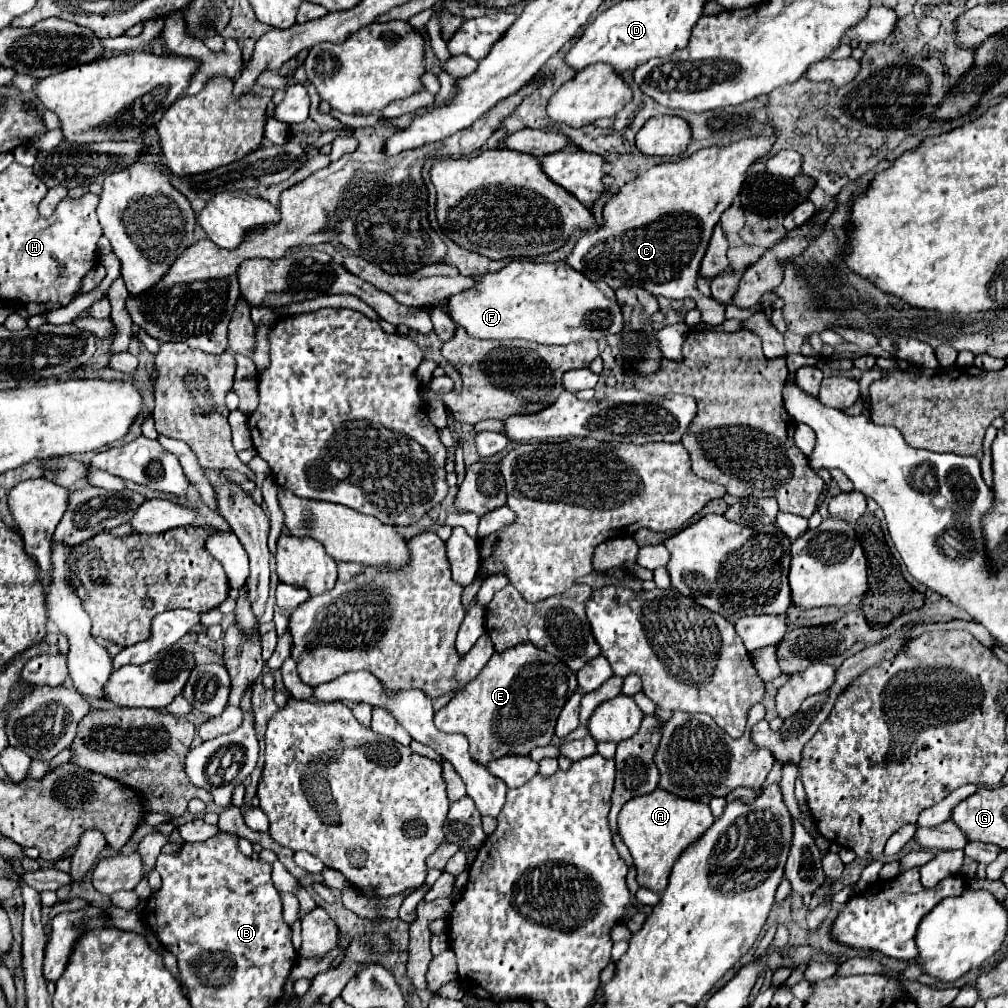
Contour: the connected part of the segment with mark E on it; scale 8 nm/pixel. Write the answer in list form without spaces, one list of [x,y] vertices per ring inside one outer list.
[[[518,644],[506,652],[494,652],[482,672],[462,688],[462,692],[454,694],[454,698],[434,714],[434,724],[440,732],[446,734],[464,734],[470,744],[470,758],[478,764],[488,764],[508,754],[530,754],[536,746],[546,746],[554,738],[554,726],[560,710],[564,708],[570,694],[576,692],[576,676],[574,672],[562,664],[556,656],[536,648],[534,644]]]

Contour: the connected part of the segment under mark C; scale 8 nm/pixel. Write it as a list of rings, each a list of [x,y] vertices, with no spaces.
[[[772,134],[756,136],[722,148],[704,148],[678,162],[652,166],[616,194],[610,194],[602,210],[602,226],[578,238],[566,264],[590,280],[604,280],[614,290],[630,284],[646,288],[652,296],[692,298],[702,310],[702,322],[722,324],[726,306],[702,296],[696,288],[700,262],[722,212],[742,190],[748,166],[766,156],[772,144]]]

